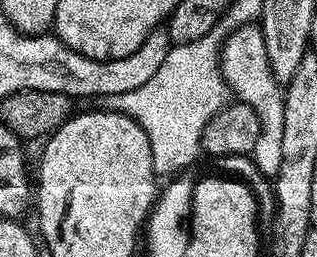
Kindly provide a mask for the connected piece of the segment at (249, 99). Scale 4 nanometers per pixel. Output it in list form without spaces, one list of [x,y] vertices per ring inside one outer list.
[[[255,24],[238,26],[223,44],[220,66],[230,93],[238,101],[249,104],[257,112],[259,122],[263,125],[263,135],[257,140],[257,144],[253,144],[249,157],[263,175],[273,176],[281,168],[285,92],[269,68],[262,29]]]

